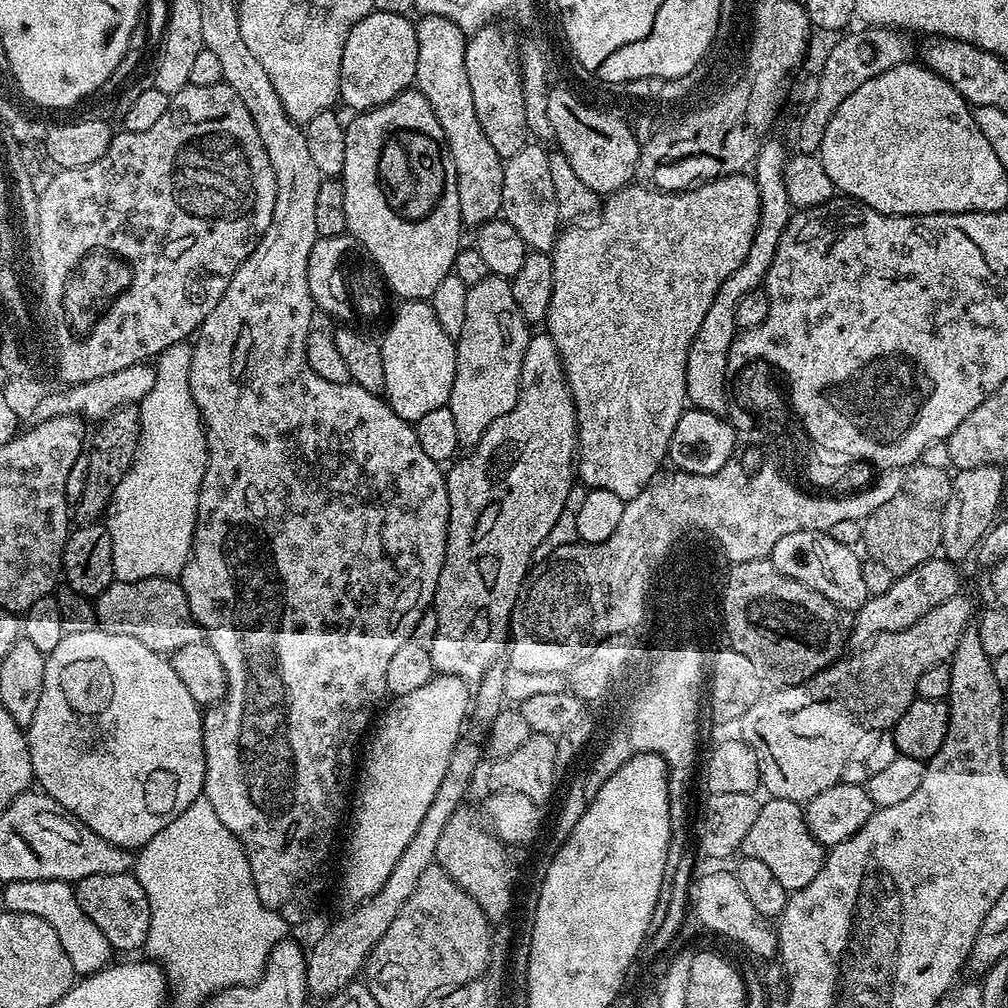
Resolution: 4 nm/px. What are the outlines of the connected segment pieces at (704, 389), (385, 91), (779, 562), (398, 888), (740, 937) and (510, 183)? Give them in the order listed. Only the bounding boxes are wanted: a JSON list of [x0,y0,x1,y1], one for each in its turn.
[[686,138,794,416],[339,11,418,114],[770,532,869,614],[306,742,482,998],[690,871,778,957],[500,142,562,253]]

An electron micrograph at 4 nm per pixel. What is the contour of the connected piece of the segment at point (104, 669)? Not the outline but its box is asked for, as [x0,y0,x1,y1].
[26,626,206,850]

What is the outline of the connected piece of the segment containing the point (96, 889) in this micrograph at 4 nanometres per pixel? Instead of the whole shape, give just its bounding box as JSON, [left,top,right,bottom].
[74,872,150,954]

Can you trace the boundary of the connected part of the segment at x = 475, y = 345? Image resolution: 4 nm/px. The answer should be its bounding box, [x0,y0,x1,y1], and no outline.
[446,274,530,446]

